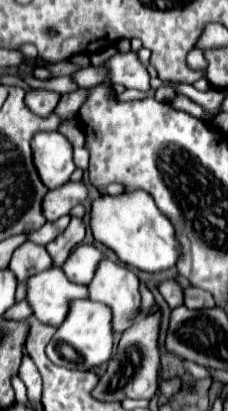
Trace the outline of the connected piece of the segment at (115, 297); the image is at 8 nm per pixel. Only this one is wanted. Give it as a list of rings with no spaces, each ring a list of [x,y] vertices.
[[[104,258],[100,262],[100,268],[96,268],[96,278],[86,288],[88,288],[88,298],[90,300],[96,300],[96,302],[102,302],[102,304],[110,306],[110,310],[114,314],[114,322],[112,322],[114,332],[124,332],[134,324],[132,316],[140,308],[140,292],[138,292],[138,278],[132,270]]]

